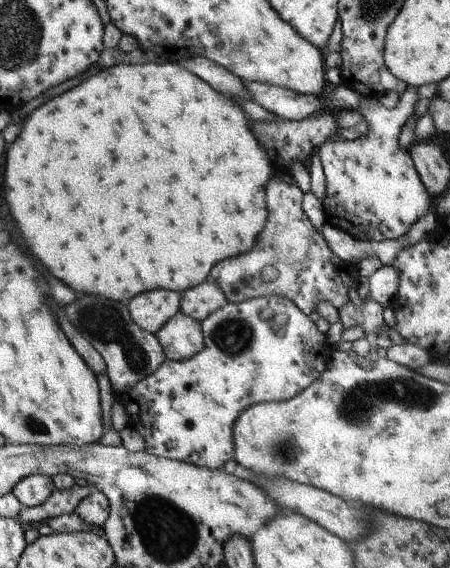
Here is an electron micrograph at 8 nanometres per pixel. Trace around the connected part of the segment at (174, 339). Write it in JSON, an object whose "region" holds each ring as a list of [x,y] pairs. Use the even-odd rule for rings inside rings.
{"region":[[[175,313],[156,333],[165,359],[190,359],[203,348],[202,323],[183,313]]]}

